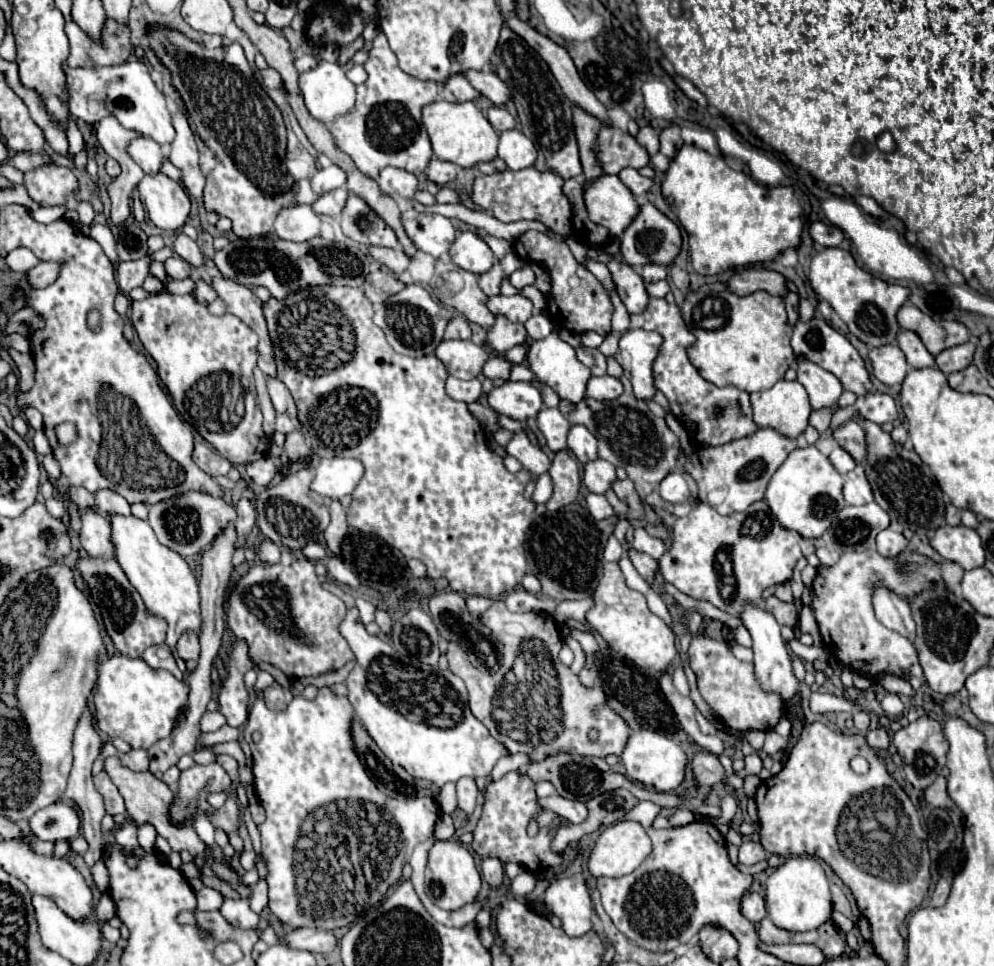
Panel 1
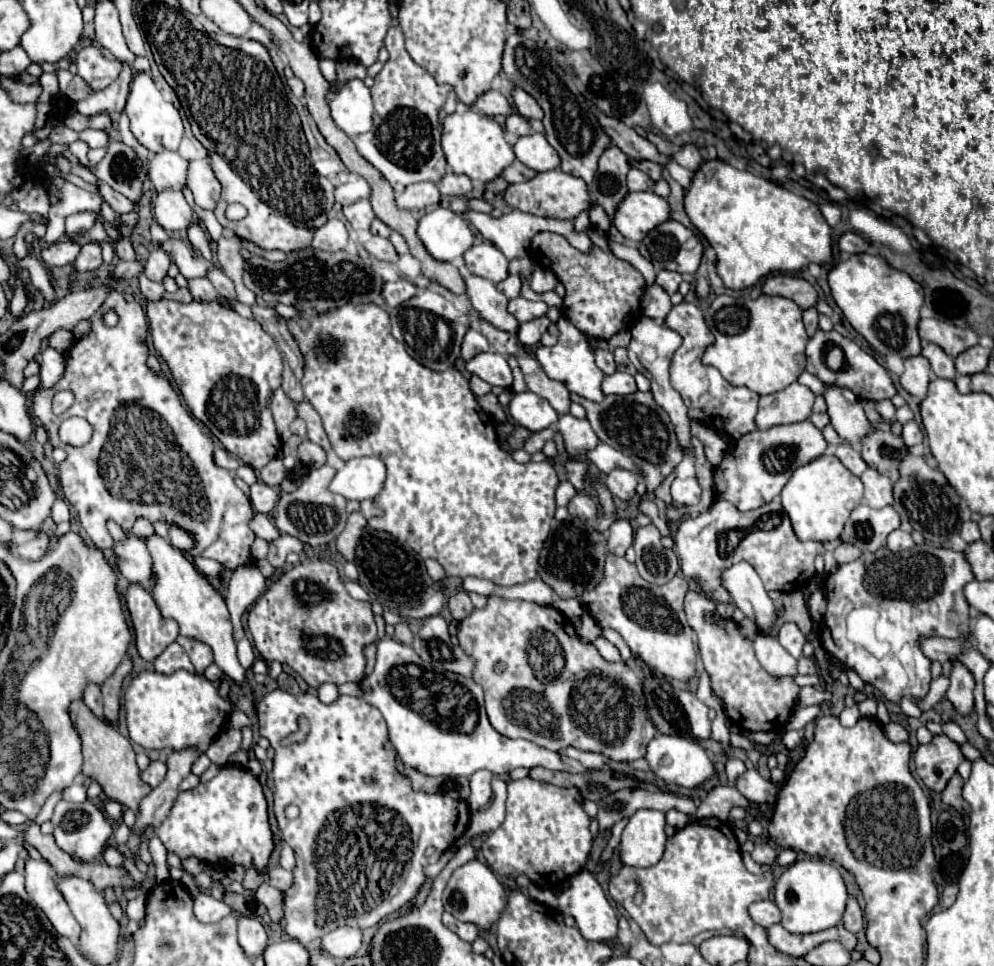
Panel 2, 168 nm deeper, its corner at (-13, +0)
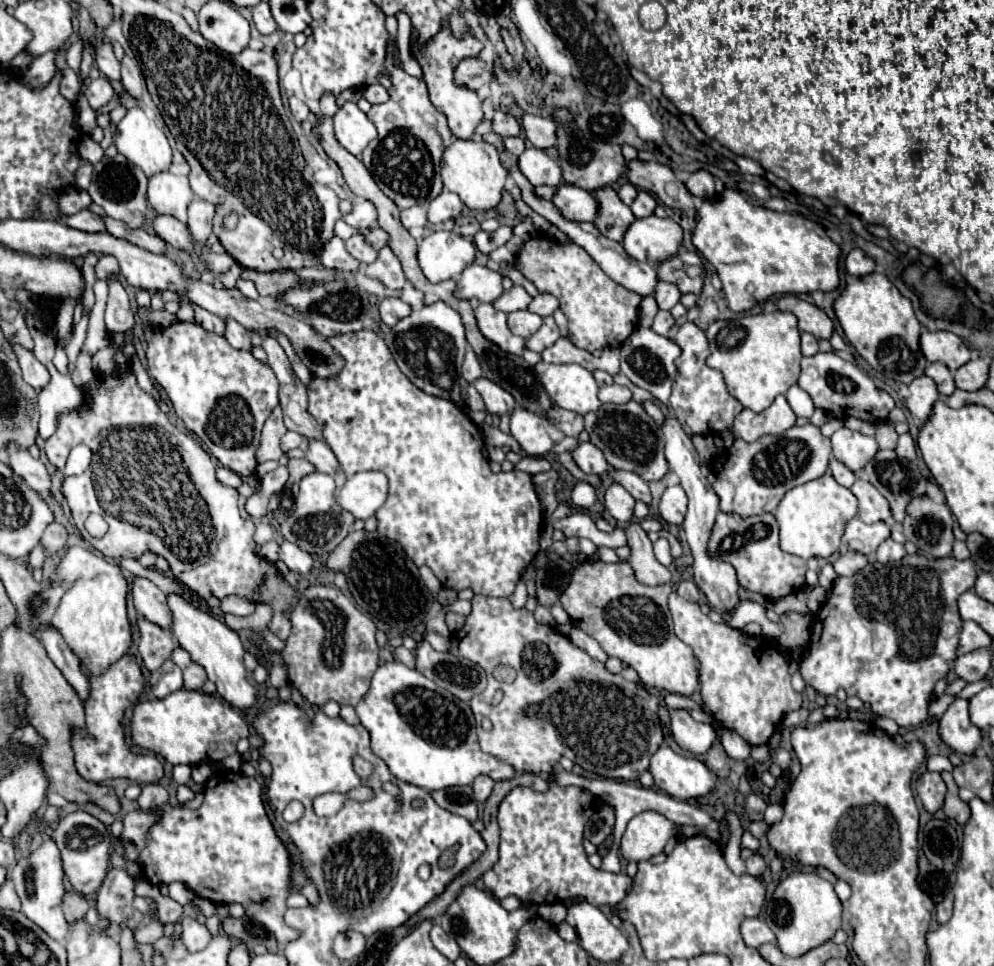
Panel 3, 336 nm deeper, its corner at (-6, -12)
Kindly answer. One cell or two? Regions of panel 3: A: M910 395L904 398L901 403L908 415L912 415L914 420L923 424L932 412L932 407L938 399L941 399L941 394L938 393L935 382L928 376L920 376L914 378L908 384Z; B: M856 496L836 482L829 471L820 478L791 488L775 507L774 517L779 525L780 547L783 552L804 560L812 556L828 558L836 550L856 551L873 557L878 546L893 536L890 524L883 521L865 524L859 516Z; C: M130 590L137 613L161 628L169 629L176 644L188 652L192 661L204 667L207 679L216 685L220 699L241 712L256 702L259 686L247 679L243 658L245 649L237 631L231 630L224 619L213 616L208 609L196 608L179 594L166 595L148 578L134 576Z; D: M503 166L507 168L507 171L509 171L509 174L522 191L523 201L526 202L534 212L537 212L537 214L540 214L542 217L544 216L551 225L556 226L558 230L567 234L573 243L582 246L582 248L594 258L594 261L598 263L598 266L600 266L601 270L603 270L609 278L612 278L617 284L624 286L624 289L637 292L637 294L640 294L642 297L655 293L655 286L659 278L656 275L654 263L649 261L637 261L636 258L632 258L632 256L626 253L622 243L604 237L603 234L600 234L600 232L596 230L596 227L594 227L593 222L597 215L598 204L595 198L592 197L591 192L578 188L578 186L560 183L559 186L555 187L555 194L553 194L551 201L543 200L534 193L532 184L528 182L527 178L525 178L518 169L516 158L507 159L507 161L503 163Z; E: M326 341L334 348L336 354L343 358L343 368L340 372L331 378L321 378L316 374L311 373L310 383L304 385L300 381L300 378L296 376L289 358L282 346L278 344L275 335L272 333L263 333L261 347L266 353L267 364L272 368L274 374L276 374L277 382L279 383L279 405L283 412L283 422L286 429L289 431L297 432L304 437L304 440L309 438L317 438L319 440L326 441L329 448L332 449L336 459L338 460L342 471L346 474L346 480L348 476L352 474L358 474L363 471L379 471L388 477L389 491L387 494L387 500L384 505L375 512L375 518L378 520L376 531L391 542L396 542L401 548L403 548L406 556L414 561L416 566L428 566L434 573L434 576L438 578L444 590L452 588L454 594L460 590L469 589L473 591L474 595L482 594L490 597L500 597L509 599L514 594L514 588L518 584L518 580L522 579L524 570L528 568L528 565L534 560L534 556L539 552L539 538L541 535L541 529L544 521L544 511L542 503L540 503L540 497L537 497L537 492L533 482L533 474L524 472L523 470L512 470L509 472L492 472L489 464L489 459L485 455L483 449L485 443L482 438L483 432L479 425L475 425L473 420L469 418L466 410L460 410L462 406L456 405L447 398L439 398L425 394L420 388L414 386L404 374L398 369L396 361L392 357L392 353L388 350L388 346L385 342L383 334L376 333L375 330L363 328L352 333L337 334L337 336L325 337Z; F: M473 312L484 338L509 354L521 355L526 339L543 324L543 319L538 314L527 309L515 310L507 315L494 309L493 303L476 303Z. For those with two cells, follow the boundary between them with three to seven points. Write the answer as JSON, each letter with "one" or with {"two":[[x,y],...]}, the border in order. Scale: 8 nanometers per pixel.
{"A":"one","B":{"two":[[856,516],[843,529],[840,538],[841,547]]},"C":{"two":[[167,595],[166,603],[170,612],[169,628]]},"D":{"two":[[551,200],[553,205],[569,220],[590,221],[592,223]]},"E":{"two":[[307,385],[306,409],[320,427],[323,439]]},"F":{"two":[[507,315],[507,327],[515,335],[520,335],[525,339]]}}

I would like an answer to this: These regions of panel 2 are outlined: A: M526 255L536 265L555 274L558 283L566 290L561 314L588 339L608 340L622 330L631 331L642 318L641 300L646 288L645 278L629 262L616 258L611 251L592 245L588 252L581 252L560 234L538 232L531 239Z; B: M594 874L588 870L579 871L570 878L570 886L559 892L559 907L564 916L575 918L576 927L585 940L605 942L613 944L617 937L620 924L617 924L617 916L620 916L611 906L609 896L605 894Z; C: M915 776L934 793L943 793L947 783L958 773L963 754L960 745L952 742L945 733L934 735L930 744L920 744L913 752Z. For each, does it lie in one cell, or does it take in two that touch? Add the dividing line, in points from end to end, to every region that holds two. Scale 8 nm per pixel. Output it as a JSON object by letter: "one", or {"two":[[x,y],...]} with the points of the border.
{"A":"one","B":"one","C":"one"}

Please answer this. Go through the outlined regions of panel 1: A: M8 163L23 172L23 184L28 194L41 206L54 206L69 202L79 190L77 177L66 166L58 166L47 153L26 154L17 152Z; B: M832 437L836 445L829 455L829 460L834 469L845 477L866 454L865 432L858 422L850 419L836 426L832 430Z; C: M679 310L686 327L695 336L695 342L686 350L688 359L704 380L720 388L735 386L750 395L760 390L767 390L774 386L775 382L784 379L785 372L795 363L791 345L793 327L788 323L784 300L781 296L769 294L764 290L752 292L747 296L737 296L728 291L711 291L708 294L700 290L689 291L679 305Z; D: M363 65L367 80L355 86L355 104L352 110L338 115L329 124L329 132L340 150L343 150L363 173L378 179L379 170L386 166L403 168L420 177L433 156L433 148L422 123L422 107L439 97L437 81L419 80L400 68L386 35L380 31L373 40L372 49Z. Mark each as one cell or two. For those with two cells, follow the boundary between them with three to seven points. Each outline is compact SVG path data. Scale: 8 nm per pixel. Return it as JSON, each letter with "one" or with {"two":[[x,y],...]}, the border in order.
{"A":{"two":[[51,160],[37,165],[23,172]]},"B":{"two":[[836,445],[839,444],[856,461]]},"C":"one","D":"one"}

